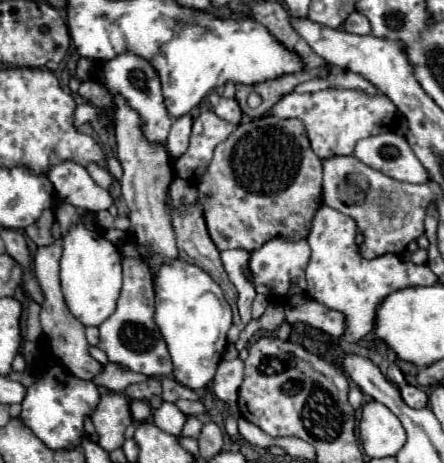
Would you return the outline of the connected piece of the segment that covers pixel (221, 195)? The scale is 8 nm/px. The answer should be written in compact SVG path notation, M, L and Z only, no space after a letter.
M261 116L241 122L233 134L215 148L213 160L199 178L197 190L209 236L219 250L243 248L251 252L273 238L289 238L299 242L307 238L313 216L321 206L321 160L311 150L305 128L299 120Z

